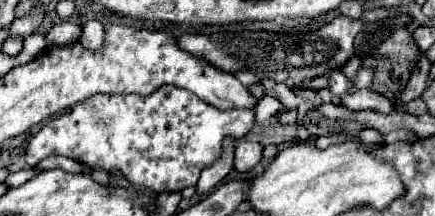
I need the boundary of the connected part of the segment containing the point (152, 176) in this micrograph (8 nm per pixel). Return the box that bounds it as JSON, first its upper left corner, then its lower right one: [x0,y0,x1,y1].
[26,86,252,192]

